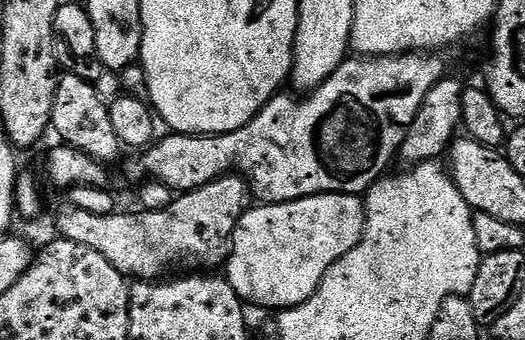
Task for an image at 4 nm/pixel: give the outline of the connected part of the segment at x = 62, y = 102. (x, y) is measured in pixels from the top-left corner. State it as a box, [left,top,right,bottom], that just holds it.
[52,74,123,165]

